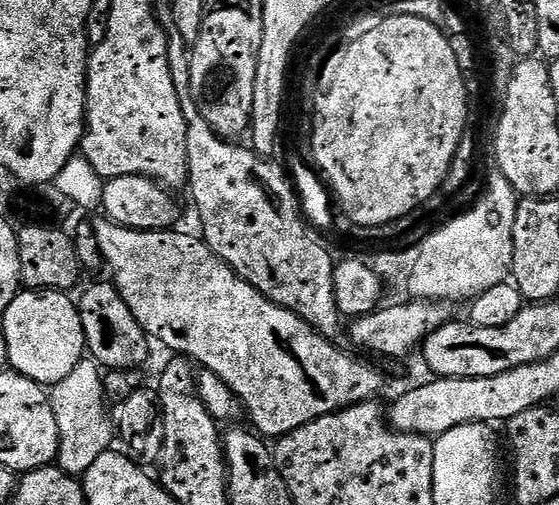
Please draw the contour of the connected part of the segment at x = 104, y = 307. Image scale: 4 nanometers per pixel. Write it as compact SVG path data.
M114 283L95 284L83 297L78 297L81 326L84 327L86 351L104 369L142 369L147 360L147 336L140 317L125 306Z

